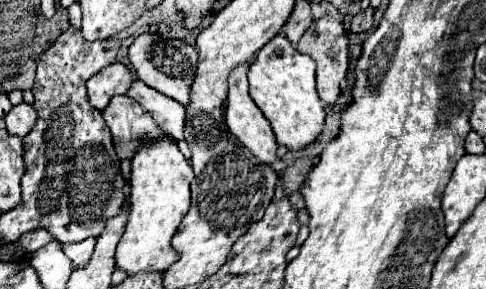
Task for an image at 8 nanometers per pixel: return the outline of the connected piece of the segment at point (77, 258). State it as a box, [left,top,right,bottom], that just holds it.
[63,237,95,267]

